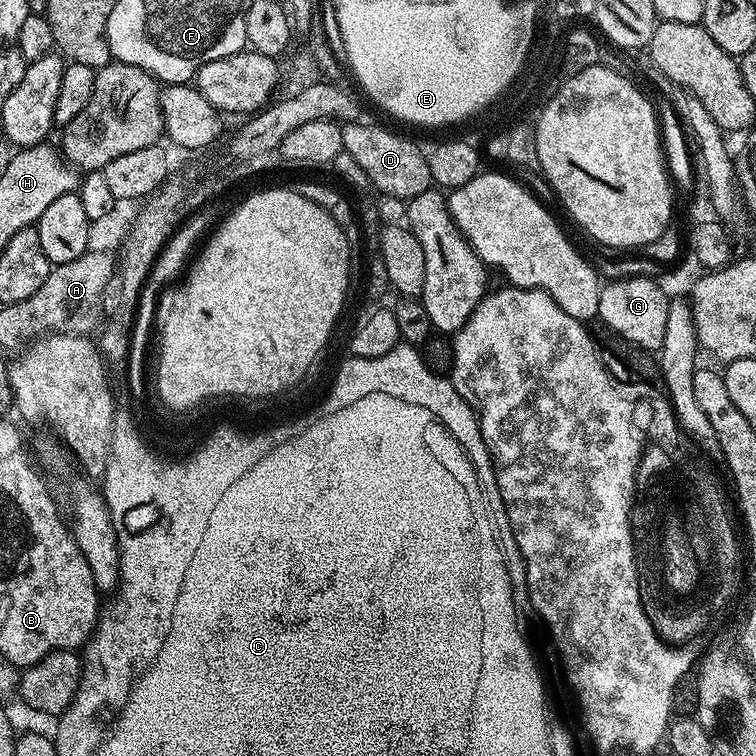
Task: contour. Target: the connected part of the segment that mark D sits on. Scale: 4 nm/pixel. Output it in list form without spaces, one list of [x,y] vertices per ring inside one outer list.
[[[348,122],[343,125],[344,151],[350,154],[350,158],[354,158],[354,162],[358,162],[358,166],[362,166],[368,175],[369,185],[373,189],[376,187],[377,193],[407,202],[433,187],[428,158],[423,151],[420,153],[422,148],[419,143],[413,142],[407,135],[399,136],[388,128],[360,123]]]

